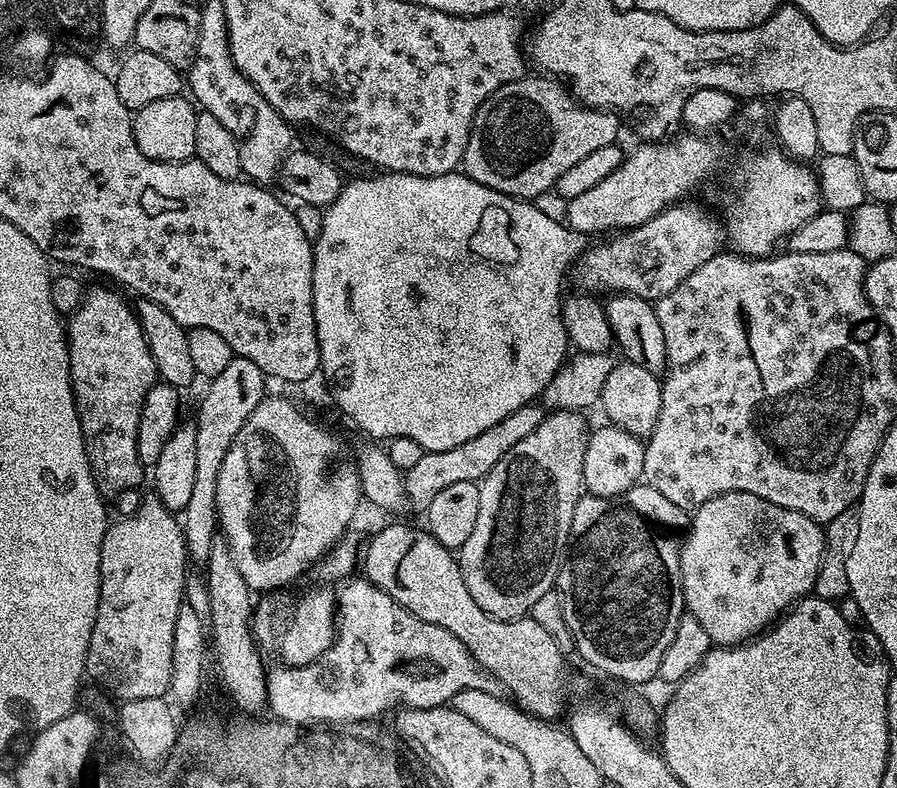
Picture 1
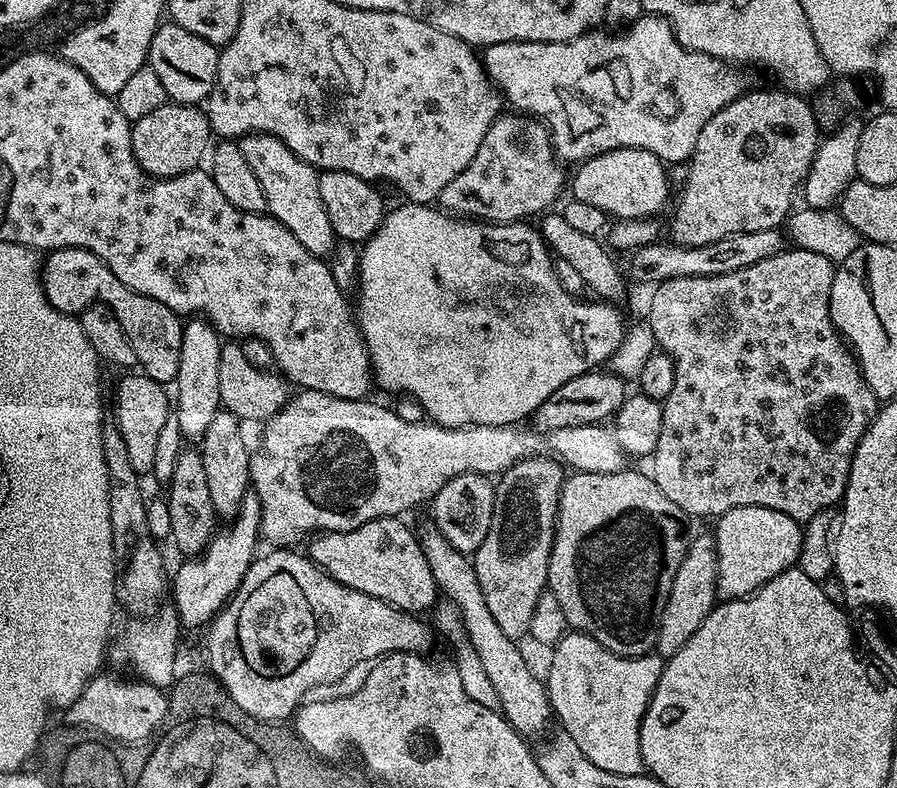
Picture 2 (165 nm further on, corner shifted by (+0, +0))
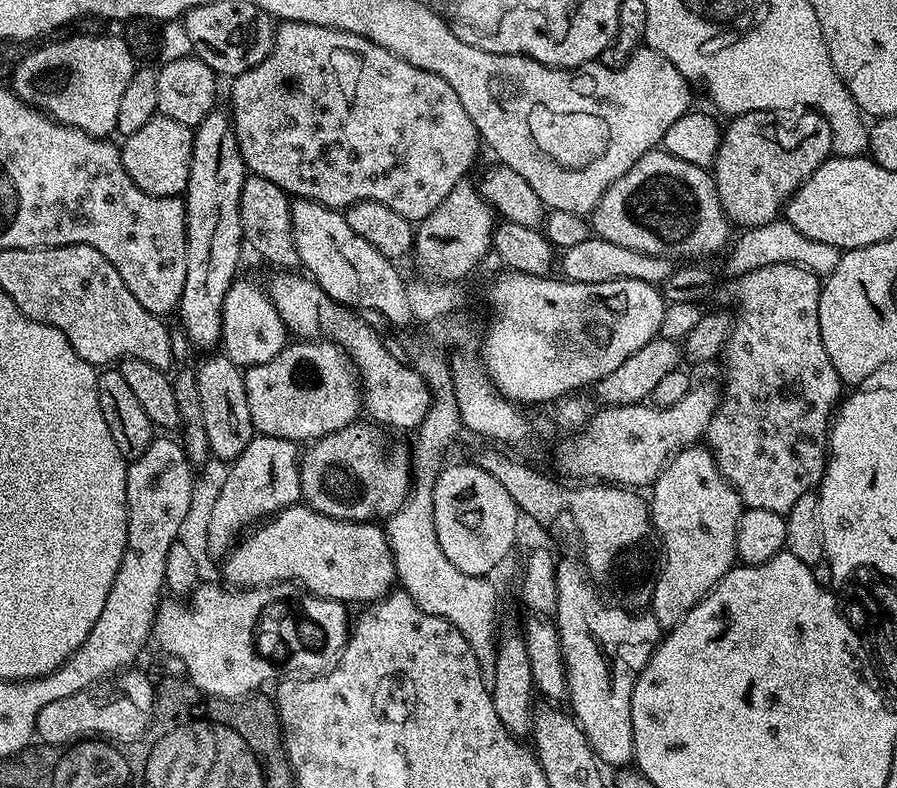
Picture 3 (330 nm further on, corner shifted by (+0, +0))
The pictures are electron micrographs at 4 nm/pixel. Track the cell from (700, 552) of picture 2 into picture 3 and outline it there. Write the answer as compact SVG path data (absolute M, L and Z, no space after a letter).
M704 446L680 449L656 475L650 491L652 525L662 545L662 563L652 591L650 614L661 629L667 630L705 600L737 563L738 522L746 509Z

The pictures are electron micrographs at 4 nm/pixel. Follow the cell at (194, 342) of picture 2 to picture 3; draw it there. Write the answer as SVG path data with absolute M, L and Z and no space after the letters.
M213 110L201 124L195 125L190 158L190 178L188 188L182 197L186 210L186 286L182 286L178 317L180 316L179 323L188 335L193 349L196 350L212 348L215 344L217 347L221 343L222 310L232 281L237 279L236 267L240 264L240 248L242 249L244 244L240 199L246 169L231 115L227 111L220 111Z

